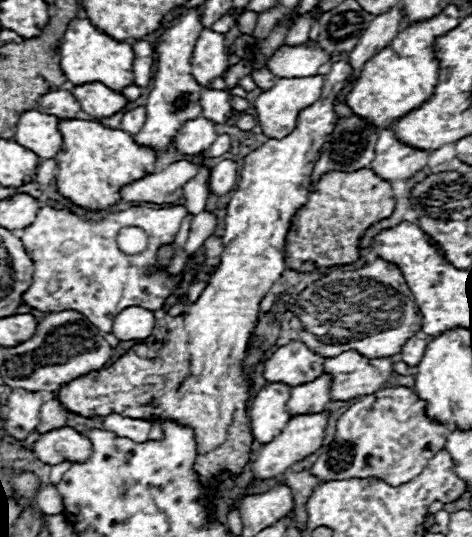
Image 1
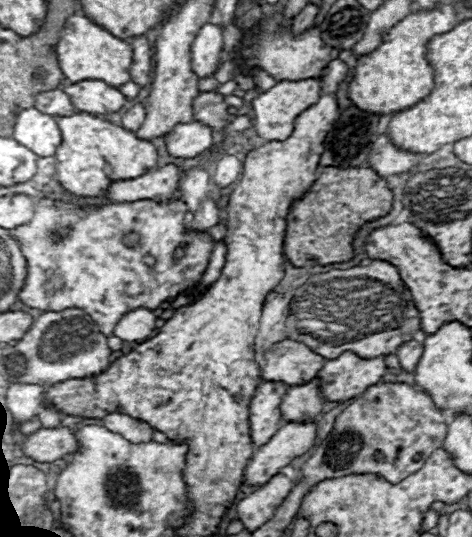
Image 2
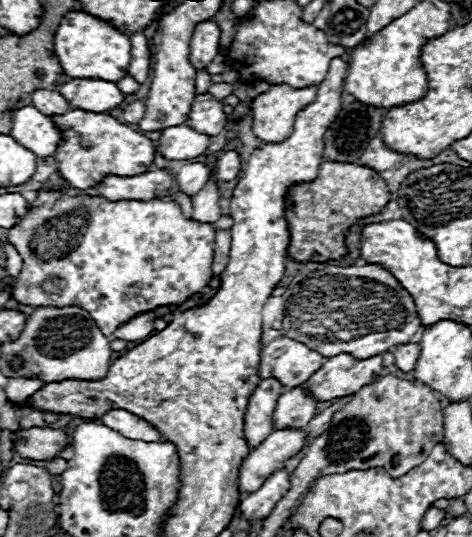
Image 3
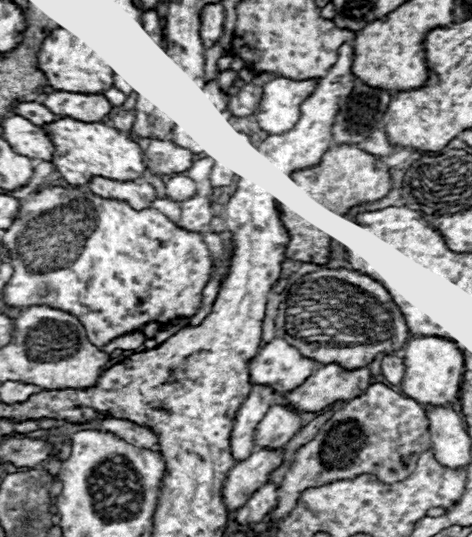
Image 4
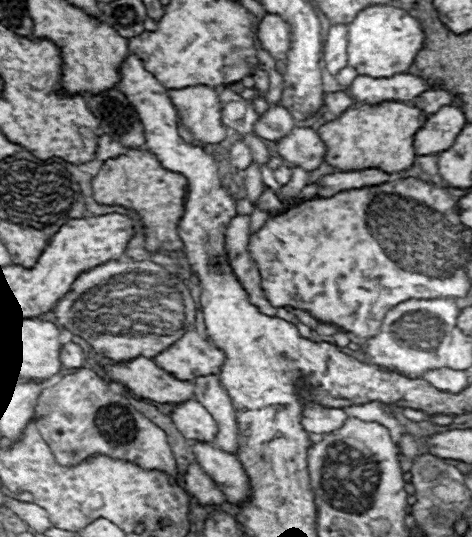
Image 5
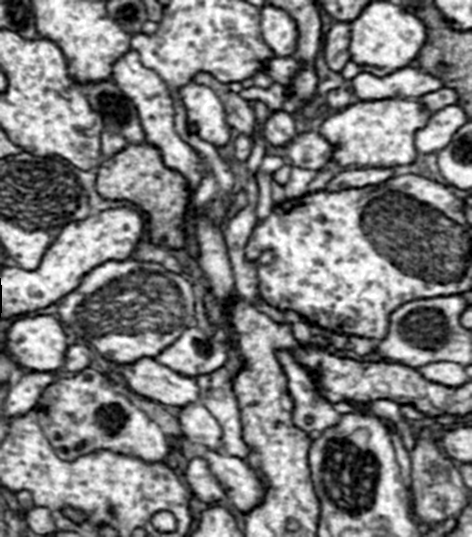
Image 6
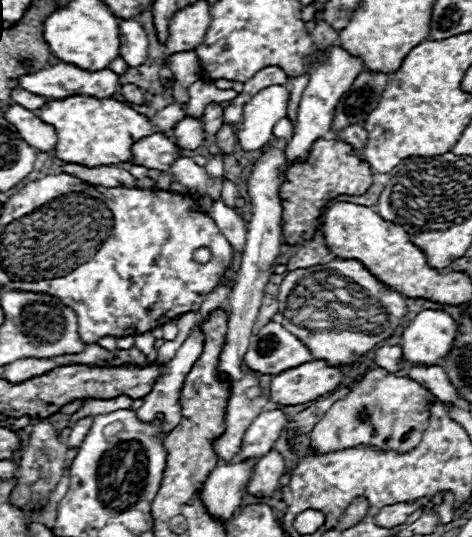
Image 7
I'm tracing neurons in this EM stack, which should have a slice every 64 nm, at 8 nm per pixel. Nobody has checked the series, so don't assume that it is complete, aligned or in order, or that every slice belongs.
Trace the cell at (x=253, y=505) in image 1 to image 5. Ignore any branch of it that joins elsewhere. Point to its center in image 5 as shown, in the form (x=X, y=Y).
(x=202, y=489)

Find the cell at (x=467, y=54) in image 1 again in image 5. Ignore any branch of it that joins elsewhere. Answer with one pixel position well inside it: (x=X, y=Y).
(x=31, y=110)

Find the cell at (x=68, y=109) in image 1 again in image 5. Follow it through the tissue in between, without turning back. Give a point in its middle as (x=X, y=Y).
(x=430, y=102)

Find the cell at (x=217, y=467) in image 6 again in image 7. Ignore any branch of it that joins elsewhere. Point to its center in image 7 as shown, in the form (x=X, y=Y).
(x=223, y=492)

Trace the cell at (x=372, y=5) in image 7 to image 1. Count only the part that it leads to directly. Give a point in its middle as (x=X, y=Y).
(x=403, y=78)

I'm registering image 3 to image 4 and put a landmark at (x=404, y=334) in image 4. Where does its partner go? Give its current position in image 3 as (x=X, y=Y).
(x=415, y=319)

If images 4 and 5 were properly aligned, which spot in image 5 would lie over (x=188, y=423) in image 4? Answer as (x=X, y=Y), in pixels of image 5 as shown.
(x=275, y=412)

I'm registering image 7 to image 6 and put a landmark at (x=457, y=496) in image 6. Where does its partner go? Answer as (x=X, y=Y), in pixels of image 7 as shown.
(x=14, y=496)

